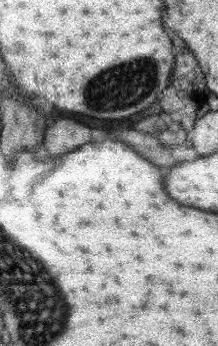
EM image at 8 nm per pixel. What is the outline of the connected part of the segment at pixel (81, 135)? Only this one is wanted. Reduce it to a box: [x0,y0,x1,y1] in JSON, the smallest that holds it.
[46,119,95,157]

